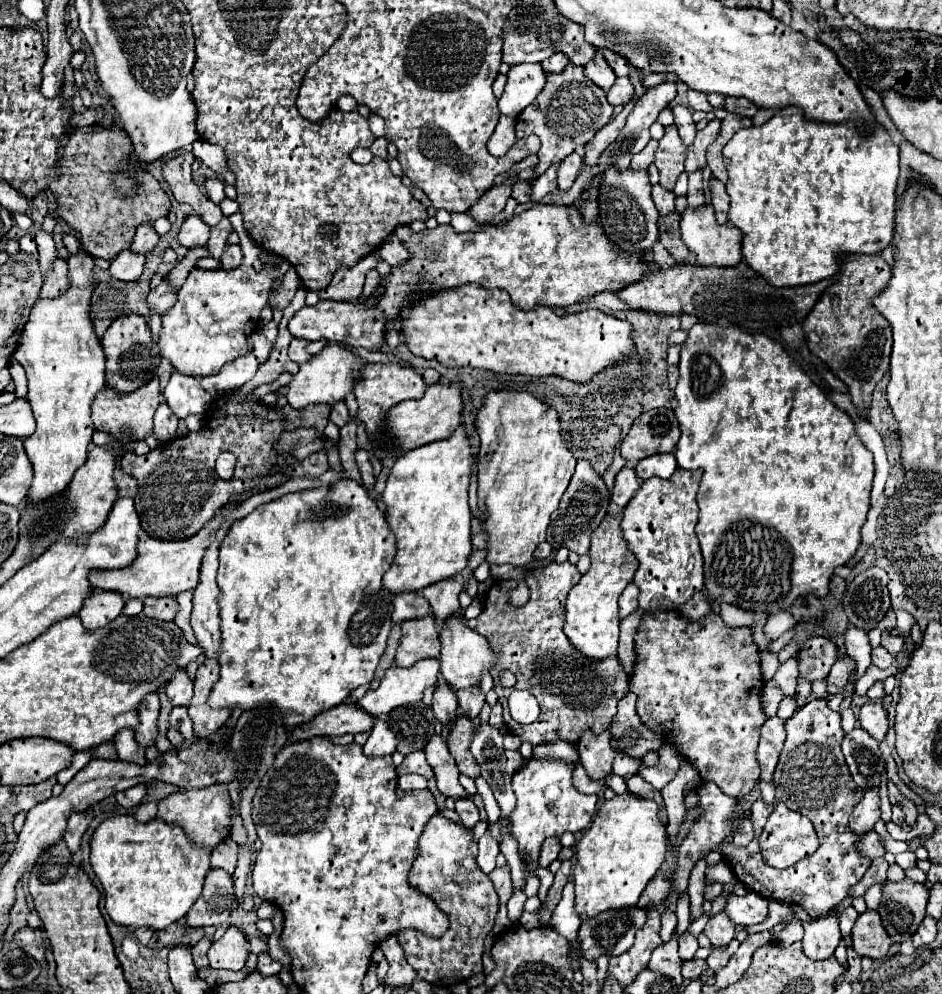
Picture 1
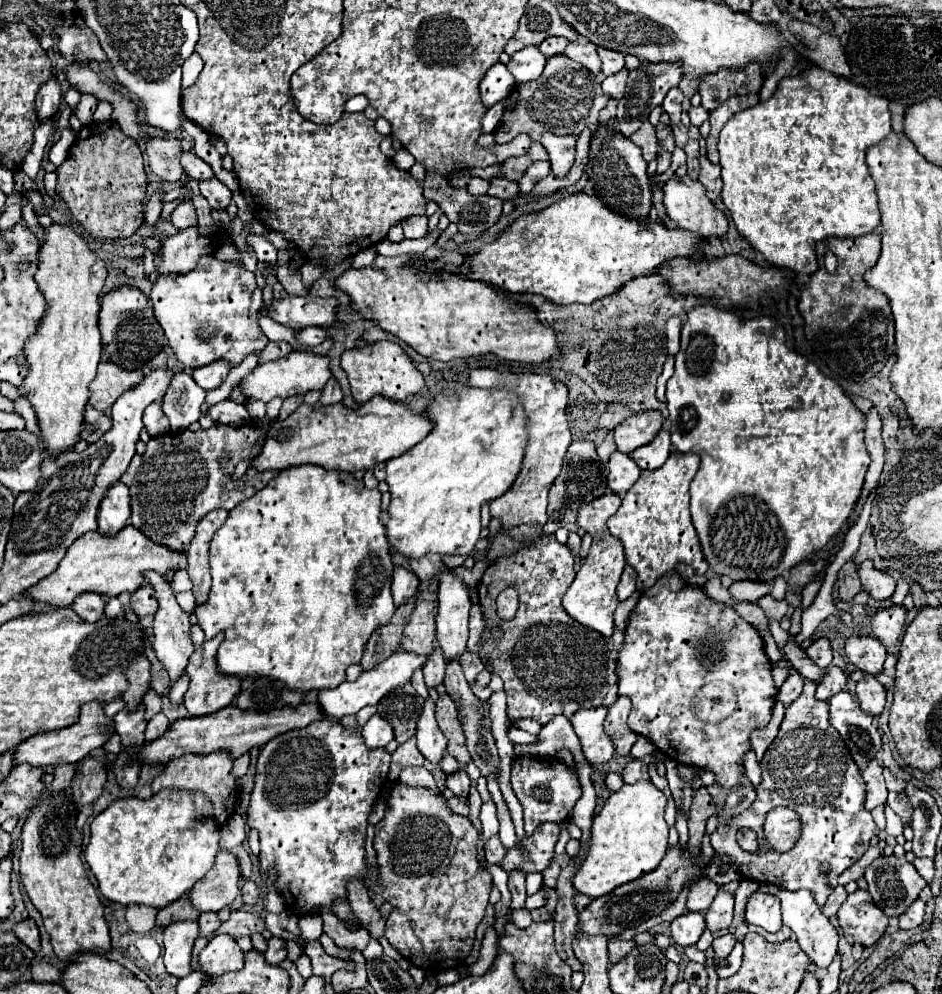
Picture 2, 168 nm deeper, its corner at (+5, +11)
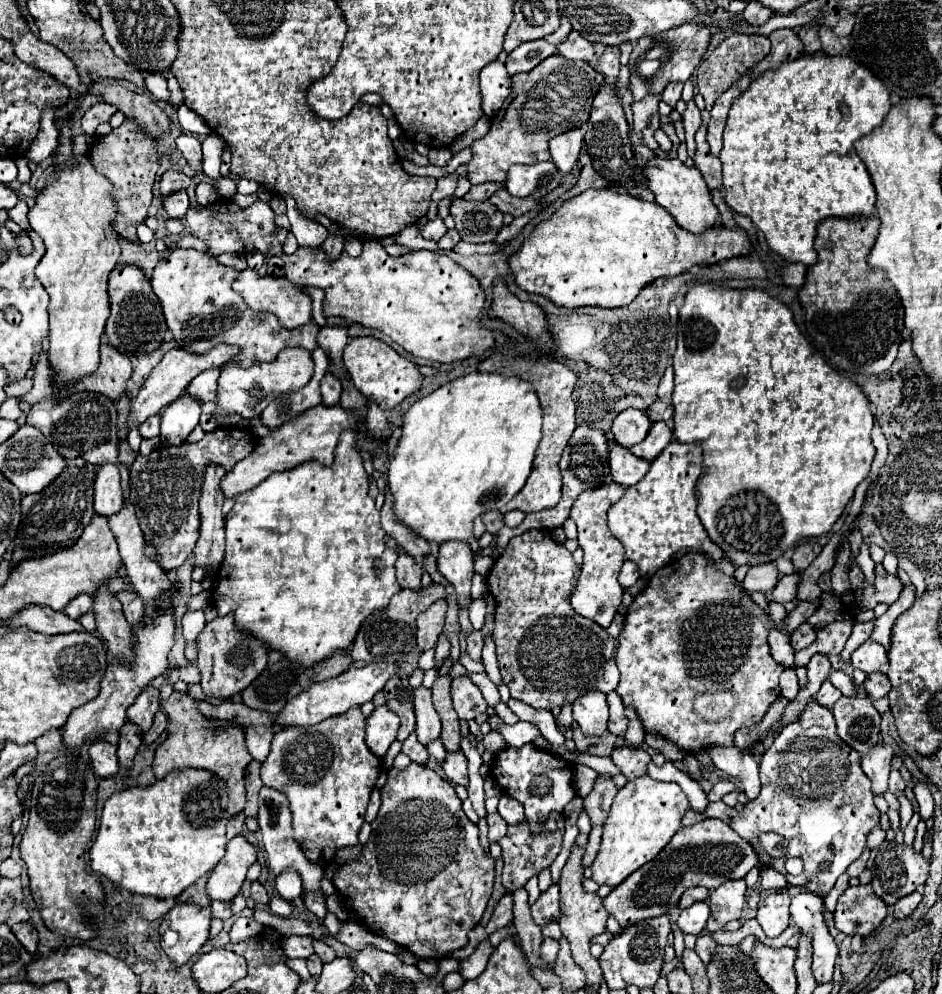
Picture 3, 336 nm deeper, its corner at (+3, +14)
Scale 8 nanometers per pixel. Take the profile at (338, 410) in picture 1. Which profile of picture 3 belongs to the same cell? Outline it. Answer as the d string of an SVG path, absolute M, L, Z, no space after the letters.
M328 373L322 383L322 403L324 405L336 405L340 401L340 391L342 391L342 383L338 381L338 377L334 377L332 373Z

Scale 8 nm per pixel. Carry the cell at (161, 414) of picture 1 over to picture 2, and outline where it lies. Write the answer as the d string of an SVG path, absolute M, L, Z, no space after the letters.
M158 402L150 404L150 406L144 410L144 428L148 430L148 434L150 434L152 438L162 436L162 434L168 432L168 428L170 428L170 426L168 426L168 420L166 420L166 414L162 412L162 408L160 408Z

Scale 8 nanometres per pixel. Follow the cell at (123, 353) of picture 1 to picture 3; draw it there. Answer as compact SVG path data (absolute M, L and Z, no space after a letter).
M128 265L114 267L114 271L110 273L110 281L108 281L108 295L110 295L110 309L112 309L110 317L106 321L108 343L116 351L120 351L122 355L128 355L128 357L154 353L162 345L168 327L164 321L164 315L162 315L160 301L158 301L156 293L152 291L152 285L150 283L146 285L144 273L140 273L140 269L136 269L136 267L128 267Z

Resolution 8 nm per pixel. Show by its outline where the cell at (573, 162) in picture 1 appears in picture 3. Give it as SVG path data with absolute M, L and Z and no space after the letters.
M572 129L568 133L556 135L548 141L548 147L550 147L550 155L552 155L552 161L558 167L558 171L568 175L574 169L580 147L582 147L582 131Z

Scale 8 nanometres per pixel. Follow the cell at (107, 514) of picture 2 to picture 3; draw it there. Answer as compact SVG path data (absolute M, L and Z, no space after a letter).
M104 463L98 469L94 481L94 509L98 515L110 517L124 507L122 491L120 491L120 475L116 465Z

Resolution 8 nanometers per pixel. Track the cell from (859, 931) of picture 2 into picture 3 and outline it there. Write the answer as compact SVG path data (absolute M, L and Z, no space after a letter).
M858 885L844 891L838 899L834 923L836 929L846 935L868 937L886 919L886 915L886 903L880 897L876 897L876 893L872 893L872 887Z

